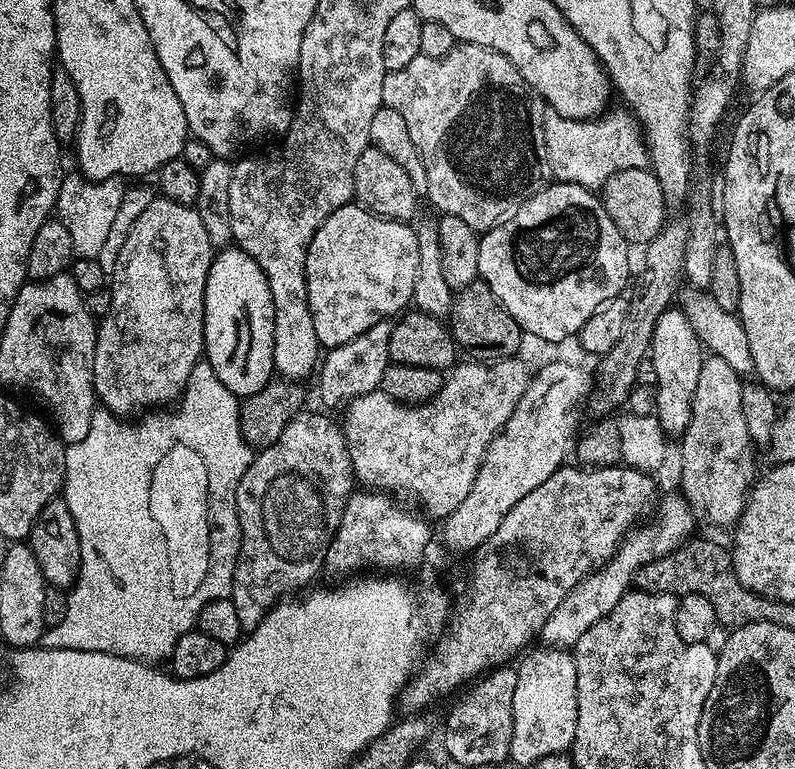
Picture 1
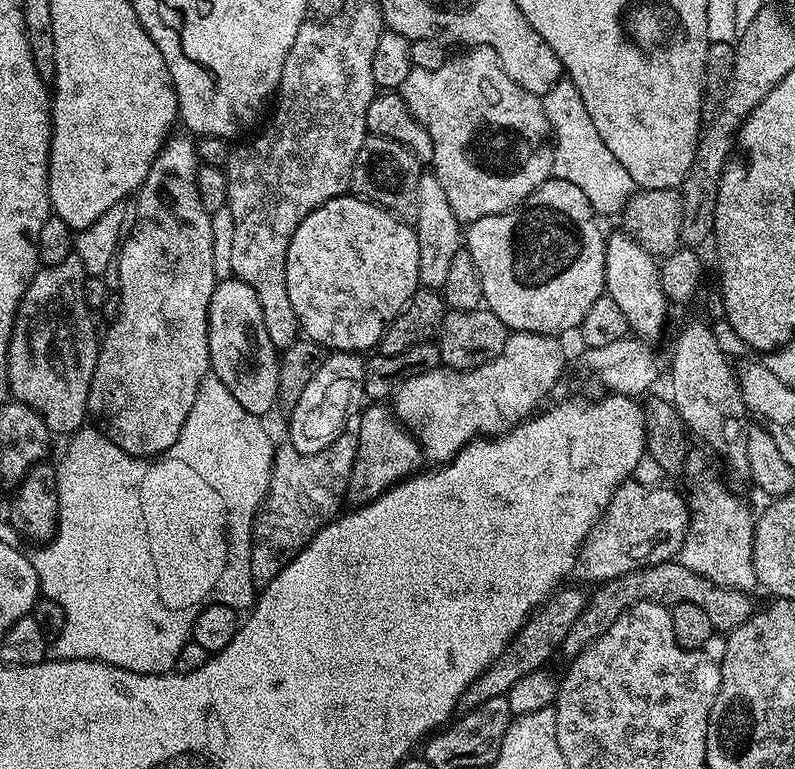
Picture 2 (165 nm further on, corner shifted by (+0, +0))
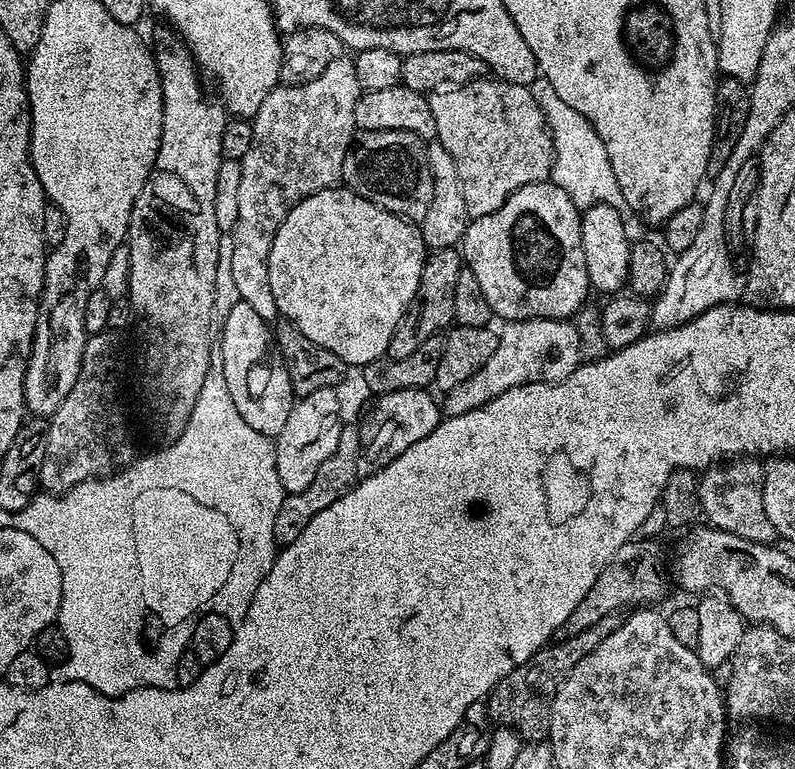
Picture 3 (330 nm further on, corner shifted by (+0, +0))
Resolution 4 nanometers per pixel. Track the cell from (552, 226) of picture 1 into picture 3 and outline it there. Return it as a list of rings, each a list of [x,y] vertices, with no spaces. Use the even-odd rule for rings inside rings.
[[[551,182],[527,184],[519,188],[499,208],[485,216],[475,217],[469,223],[462,241],[463,263],[486,294],[493,313],[501,321],[513,320],[566,320],[575,317],[584,307],[590,285],[586,274],[586,254],[582,254],[581,209],[570,202],[570,194]]]

